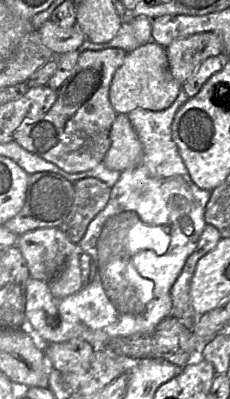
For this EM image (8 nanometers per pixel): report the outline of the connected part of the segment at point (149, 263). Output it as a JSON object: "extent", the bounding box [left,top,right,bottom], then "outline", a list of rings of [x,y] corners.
{"extent":[26,87,211,351],"outline":[[[181,87],[178,97],[169,108],[163,111],[138,108],[127,115],[142,145],[142,159],[136,167],[121,172],[117,182],[110,188],[107,205],[90,222],[78,243],[82,251],[91,257],[91,283],[83,286],[79,292],[57,300],[48,282],[32,277],[29,279],[26,326],[36,331],[41,346],[46,338],[59,339],[60,343],[81,339],[91,344],[94,351],[106,350],[110,339],[151,333],[163,319],[173,314],[171,289],[186,260],[198,245],[206,225],[205,208],[211,196],[211,191],[199,188],[191,179],[172,137],[173,119],[188,99]]]}

